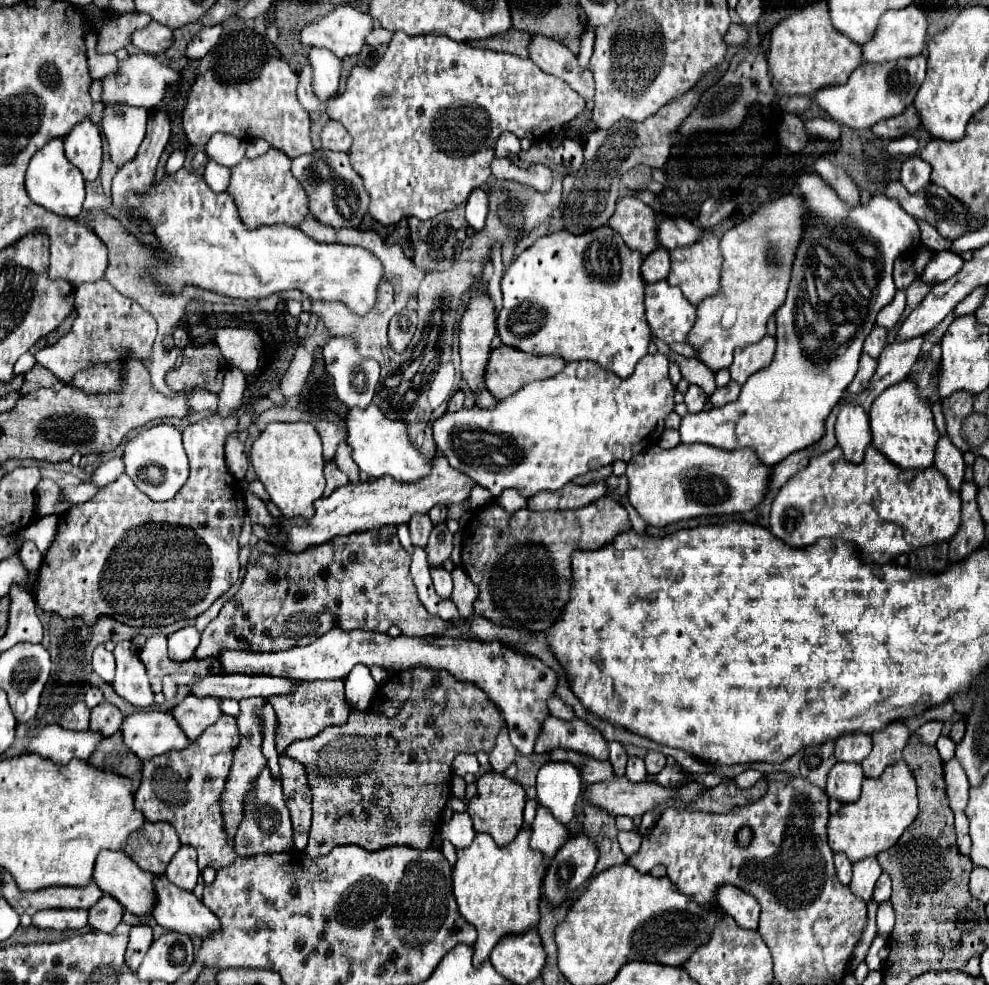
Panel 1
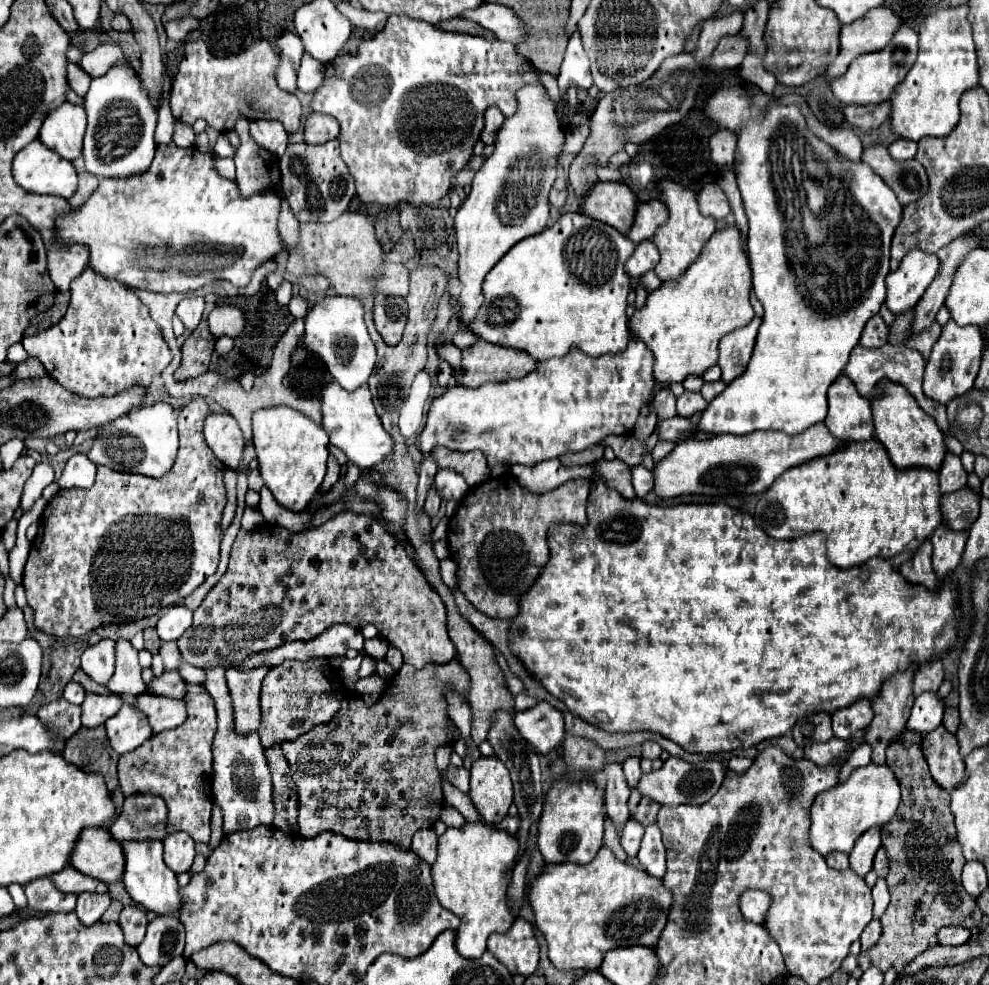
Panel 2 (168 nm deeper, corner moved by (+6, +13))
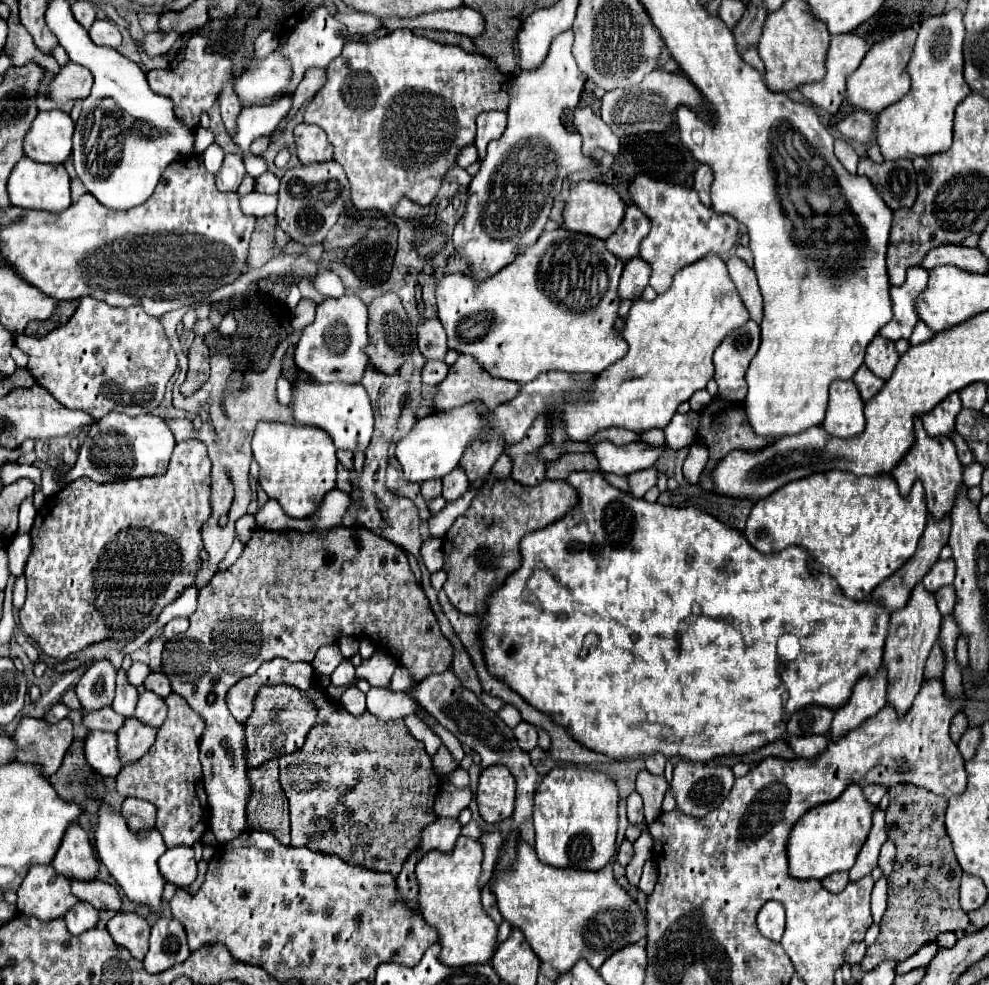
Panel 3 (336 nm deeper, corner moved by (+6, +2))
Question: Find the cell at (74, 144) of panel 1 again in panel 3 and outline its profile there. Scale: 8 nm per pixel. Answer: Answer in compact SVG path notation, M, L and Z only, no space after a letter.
M63 110L39 112L25 138L25 156L37 162L63 164L71 158L73 128L75 122Z

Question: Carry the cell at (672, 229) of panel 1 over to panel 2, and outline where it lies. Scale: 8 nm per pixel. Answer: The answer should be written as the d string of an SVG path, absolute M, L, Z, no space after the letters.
M651 199L647 203L637 205L637 217L633 221L633 229L629 229L629 239L633 243L641 243L651 239L655 229L667 221L667 209L659 199Z

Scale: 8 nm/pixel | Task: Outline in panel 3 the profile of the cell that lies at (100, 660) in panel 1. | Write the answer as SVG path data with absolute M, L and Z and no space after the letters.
M97 660L85 670L75 688L85 712L111 706L115 698L115 674L109 660Z

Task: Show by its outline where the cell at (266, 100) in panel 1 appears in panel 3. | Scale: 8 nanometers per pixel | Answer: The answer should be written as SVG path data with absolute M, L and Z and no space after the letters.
M195 34L195 36L189 38L183 60L175 68L147 72L147 82L149 82L153 92L157 92L157 94L161 94L161 96L165 96L165 98L169 98L173 102L175 116L187 128L197 130L201 114L207 112L213 106L213 100L217 100L223 84L231 80L231 74L233 74L231 60L225 58L225 56L219 56L219 54L205 52L205 38Z

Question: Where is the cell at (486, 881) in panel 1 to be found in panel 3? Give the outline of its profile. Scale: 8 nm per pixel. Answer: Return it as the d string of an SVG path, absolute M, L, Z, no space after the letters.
M459 836L451 852L431 850L415 868L419 880L419 906L425 920L437 928L441 950L441 962L449 966L485 964L491 960L497 944L499 926L487 916L481 904L481 862L483 846L479 840Z

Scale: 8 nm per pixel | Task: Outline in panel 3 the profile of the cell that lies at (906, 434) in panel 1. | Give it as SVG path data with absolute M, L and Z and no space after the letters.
M915 418L915 444L909 448L909 452L903 456L903 460L893 468L891 476L899 484L899 492L905 494L905 496L909 494L913 482L921 480L923 486L925 486L925 494L927 494L927 510L935 518L941 518L943 514L947 514L951 510L957 488L963 482L963 478L961 478L961 462L957 458L953 442L947 436L931 438L925 432L923 422L919 418Z

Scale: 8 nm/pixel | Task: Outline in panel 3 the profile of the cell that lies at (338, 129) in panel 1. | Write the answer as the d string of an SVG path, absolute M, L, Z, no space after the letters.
M303 122L295 128L295 146L301 164L323 162L333 158L333 146L329 144L323 128L317 128L315 124Z

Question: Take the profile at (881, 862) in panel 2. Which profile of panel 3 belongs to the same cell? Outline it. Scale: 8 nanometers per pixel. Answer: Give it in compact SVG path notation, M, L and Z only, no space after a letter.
M887 840L881 848L881 856L879 856L879 868L883 872L883 876L887 878L893 870L893 860L895 860L895 844L891 840Z

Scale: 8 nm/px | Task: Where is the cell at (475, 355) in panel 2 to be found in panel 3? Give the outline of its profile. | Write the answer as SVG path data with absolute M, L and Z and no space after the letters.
M461 354L457 358L457 362L449 368L447 378L437 386L437 396L435 396L435 410L451 410L463 404L469 404L471 400L483 400L489 408L495 408L503 402L509 402L511 398L515 398L521 392L521 384L513 382L513 380L503 380L503 378L495 378L491 376L477 360L473 360L473 356L469 354Z

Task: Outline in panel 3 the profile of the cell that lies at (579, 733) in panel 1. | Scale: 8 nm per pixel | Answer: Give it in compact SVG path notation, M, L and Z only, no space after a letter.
M521 722L519 726L515 726L513 734L515 734L517 742L521 744L521 748L523 748L525 752L537 748L537 740L539 740L539 738L537 738L537 728L531 726L529 722Z

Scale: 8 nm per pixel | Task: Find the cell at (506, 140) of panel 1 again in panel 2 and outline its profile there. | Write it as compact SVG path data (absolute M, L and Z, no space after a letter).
M489 107L487 111L485 111L485 127L483 127L483 133L481 133L481 141L485 143L485 145L491 145L493 141L495 141L495 133L497 133L497 129L501 127L501 123L503 123L503 113L497 109L497 107Z

